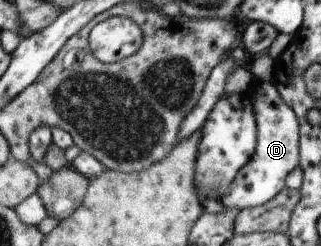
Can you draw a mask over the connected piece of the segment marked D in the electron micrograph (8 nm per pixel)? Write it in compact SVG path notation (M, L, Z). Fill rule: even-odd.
M254 78L246 88L252 101L253 114L257 124L255 152L248 163L240 168L239 174L232 180L230 191L217 199L203 197L200 201L205 213L218 213L230 208L238 211L265 204L283 187L286 174L298 164L298 124L293 111L280 99L274 81L261 81Z

